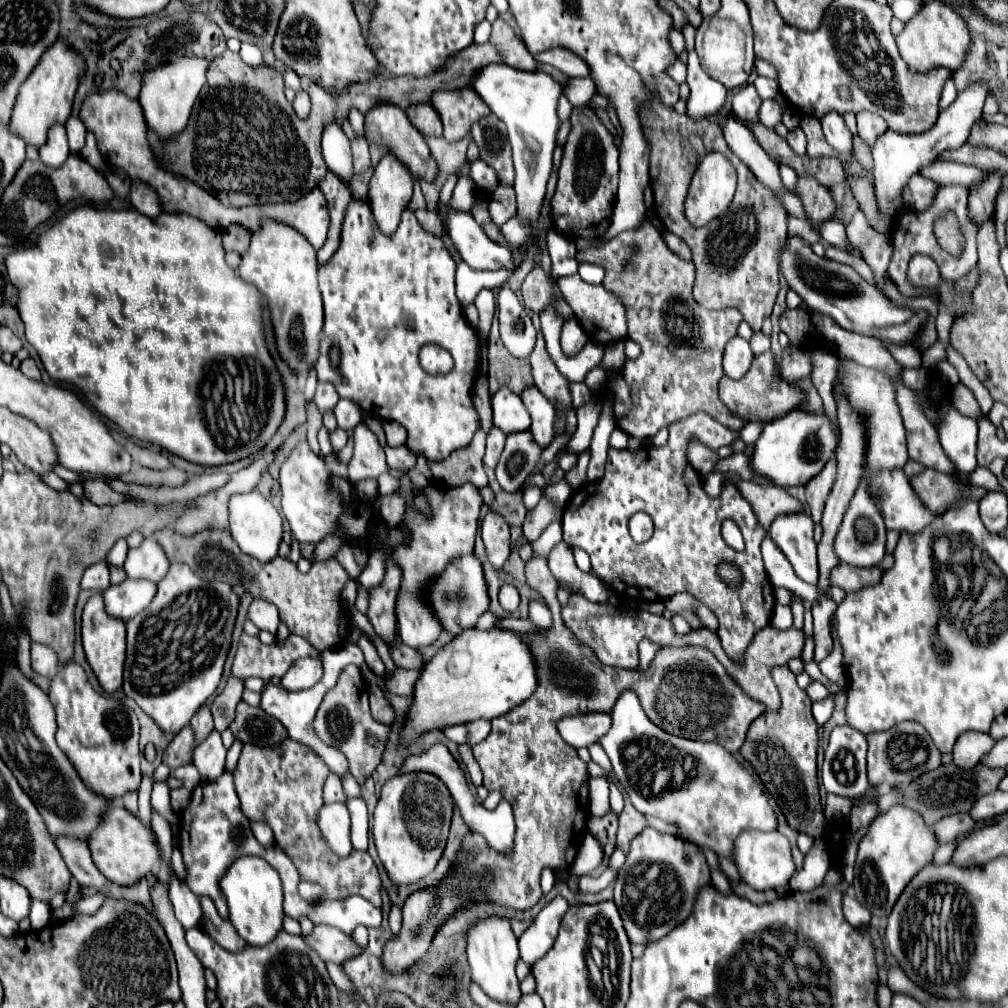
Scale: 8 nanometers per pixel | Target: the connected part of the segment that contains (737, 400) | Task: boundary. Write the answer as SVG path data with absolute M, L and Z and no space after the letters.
M764 352L752 360L752 366L748 374L740 380L732 380L724 376L720 380L720 400L738 416L746 420L764 420L764 418L780 418L788 414L792 408L798 408L798 404L804 400L804 394L798 388L788 386L778 374L772 360L772 352Z

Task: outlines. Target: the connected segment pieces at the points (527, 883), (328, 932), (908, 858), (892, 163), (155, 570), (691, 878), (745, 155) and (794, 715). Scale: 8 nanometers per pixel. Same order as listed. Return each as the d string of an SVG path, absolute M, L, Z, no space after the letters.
M534 554L526 562L524 570L527 585L531 589L533 589L533 585L542 585L541 597L548 604L552 618L554 618L554 626L552 626L552 630L546 630L546 636L524 634L524 640L530 644L530 650L534 654L540 684L538 684L536 692L532 694L532 698L528 698L520 706L512 708L504 716L494 718L490 736L484 742L472 746L474 758L480 764L482 774L484 774L484 782L482 782L484 788L502 790L504 798L514 808L514 818L516 818L514 850L512 850L510 856L502 856L502 854L494 852L482 836L478 836L476 832L470 832L464 838L460 862L458 862L456 870L450 874L450 878L446 878L438 888L424 888L424 890L418 890L418 892L408 896L408 900L402 908L404 922L402 922L400 936L390 940L384 946L384 954L382 954L384 966L390 972L404 972L416 960L420 960L426 954L426 950L430 948L436 930L444 924L444 920L448 916L452 916L452 910L456 912L456 908L462 908L464 904L468 904L468 900L492 900L492 902L500 902L504 906L510 906L514 910L532 908L540 900L540 872L542 872L542 868L552 868L554 872L570 868L570 864L574 862L576 852L580 848L578 846L578 834L580 834L580 844L584 840L586 822L590 818L590 812L588 812L588 772L586 772L586 764L578 758L576 750L570 744L566 744L562 740L562 736L558 734L556 722L564 716L578 714L578 710L610 712L612 710L612 668L600 664L596 660L596 656L592 654L592 650L586 644L578 642L572 636L572 632L564 626L564 622L560 618L560 604L556 600L557 588L552 588L552 586L557 585L557 582L548 570L546 558Z
M316 926L314 932L304 940L320 954L324 962L342 964L362 954L362 948L354 942L352 936L332 926Z
M900 804L892 806L886 814L878 816L870 824L868 834L862 838L858 846L858 858L852 882L856 900L862 906L866 906L872 916L878 918L888 916L906 884L932 860L936 846L938 842L932 828L924 824L918 812L910 812Z
M984 82L968 84L968 88L962 90L958 94L958 98L946 110L940 112L940 118L932 130L922 132L922 134L898 134L898 132L886 130L882 136L878 136L878 140L872 146L872 154L874 154L876 196L878 196L878 208L882 214L886 214L890 218L898 216L904 210L902 188L906 186L908 178L912 174L916 174L920 168L928 166L944 150L960 148L966 142L966 138L970 136L972 124L982 116L982 106L984 106L984 100L988 94L990 94L988 84L984 84Z
M146 538L142 546L128 550L128 558L124 564L128 578L152 580L152 582L160 582L166 576L168 568L170 568L170 562L164 550L152 538Z
M646 828L632 840L614 888L614 904L622 916L628 940L632 944L650 944L666 936L690 916L694 898L706 884L710 884L710 868L696 846Z
M728 116L728 122L724 126L724 138L730 146L730 150L744 160L744 164L754 172L754 176L768 186L770 190L780 192L788 212L792 212L792 216L804 220L806 216L802 216L802 206L800 202L788 194L788 188L782 184L780 174L778 174L778 164L762 150L762 146L756 142L756 138L752 136L752 132L736 118Z
M788 666L772 670L772 680L780 692L780 710L764 712L758 716L748 730L744 746L740 748L742 758L754 768L766 792L776 798L782 814L790 828L820 836L824 830L824 814L818 792L816 772L816 750L818 750L818 724L812 716L812 702L808 694L798 688L796 676Z

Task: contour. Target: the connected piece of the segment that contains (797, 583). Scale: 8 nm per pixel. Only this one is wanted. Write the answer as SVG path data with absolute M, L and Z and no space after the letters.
M766 538L762 542L762 556L764 556L766 572L768 572L770 582L774 584L774 588L788 588L788 590L796 592L798 596L802 596L804 600L808 600L808 602L814 602L816 600L818 588L812 586L812 584L802 582L794 574L788 558L778 550L778 546L770 538Z

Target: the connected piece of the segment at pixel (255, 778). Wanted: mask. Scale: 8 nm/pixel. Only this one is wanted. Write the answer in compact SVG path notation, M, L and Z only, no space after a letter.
M286 738L276 748L260 748L254 744L244 744L242 756L234 770L234 786L242 804L242 812L248 820L266 822L276 838L276 844L284 848L302 880L316 882L324 888L322 900L338 900L348 896L362 896L374 906L382 904L380 898L380 876L374 860L368 852L352 850L344 860L330 854L318 826L316 814L322 808L322 786L328 778L328 766L320 756L290 738Z

